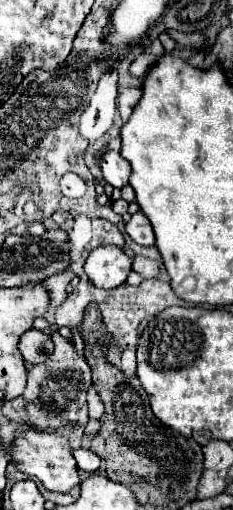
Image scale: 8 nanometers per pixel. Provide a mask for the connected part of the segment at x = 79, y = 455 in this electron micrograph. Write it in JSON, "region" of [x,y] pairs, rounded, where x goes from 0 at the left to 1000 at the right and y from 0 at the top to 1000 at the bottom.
{"region":[[[335,878],[335,882],[318,882],[318,898],[335,906],[335,918],[361,925],[412,925],[429,918],[429,898],[395,882]]]}

